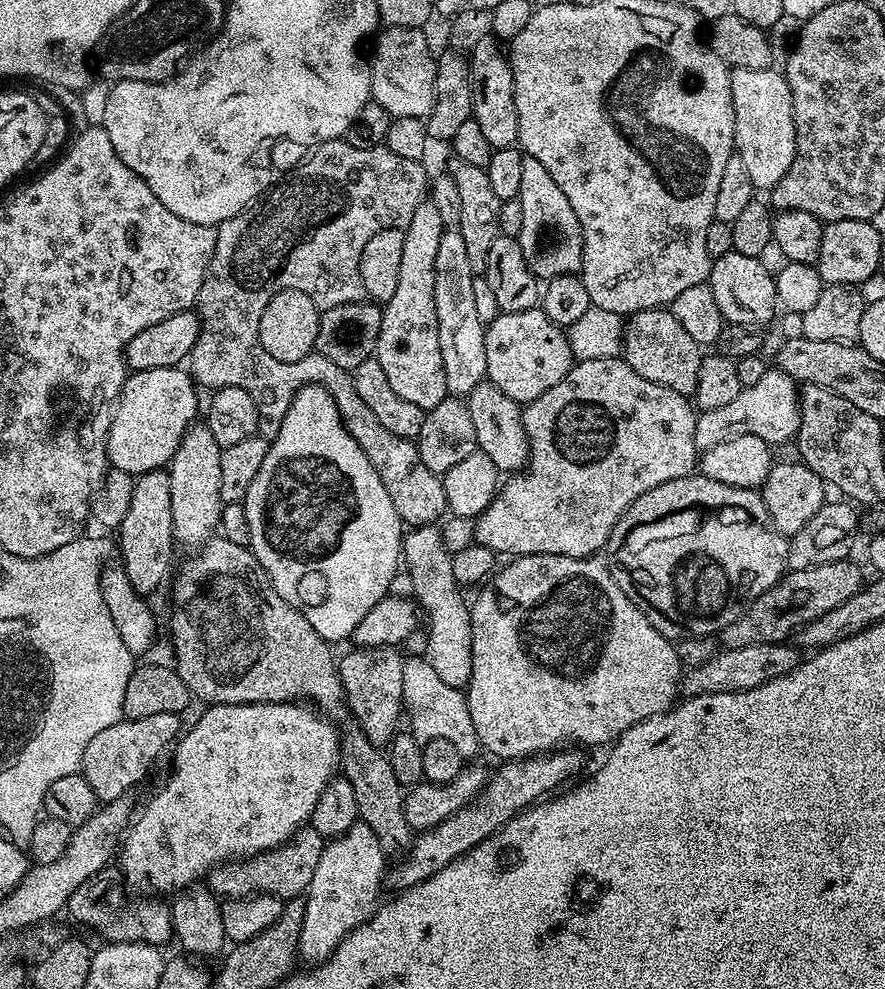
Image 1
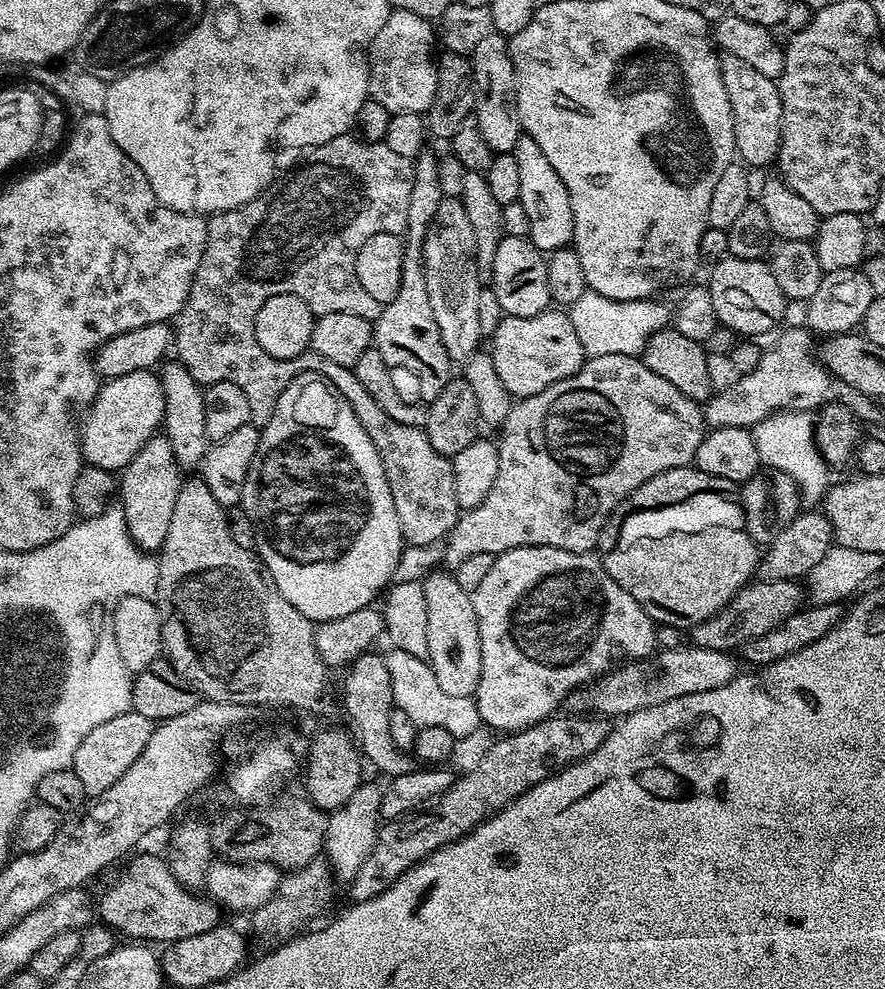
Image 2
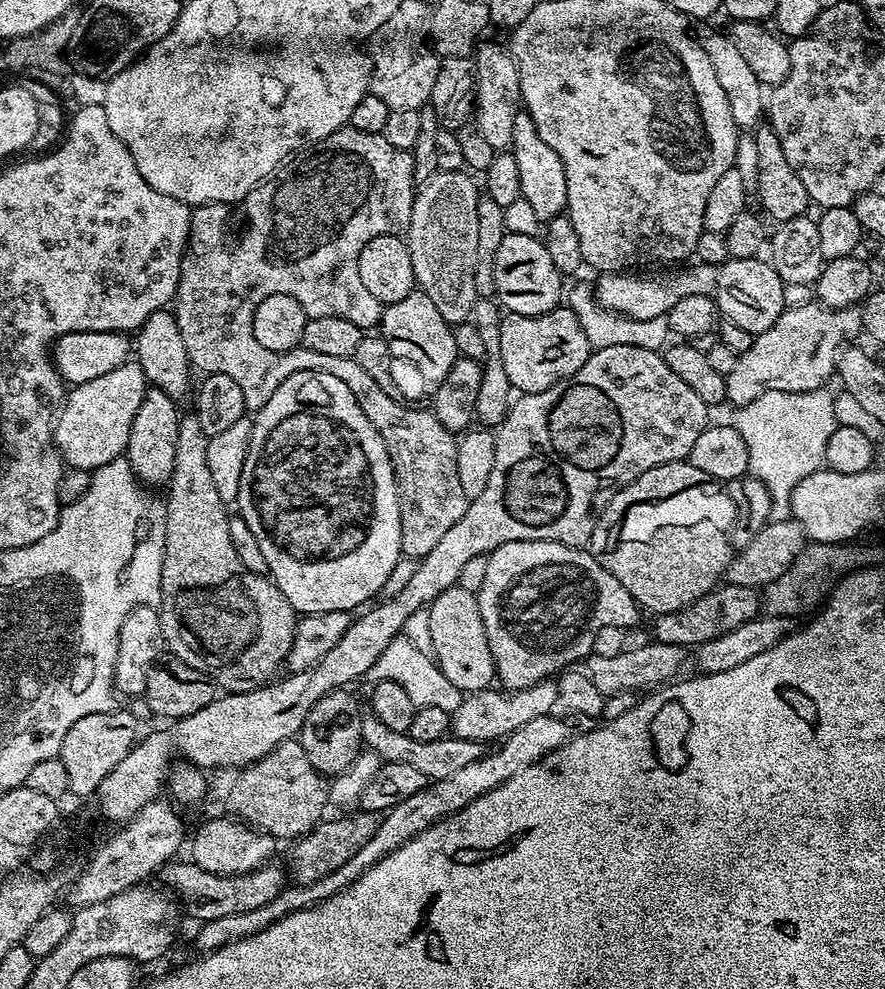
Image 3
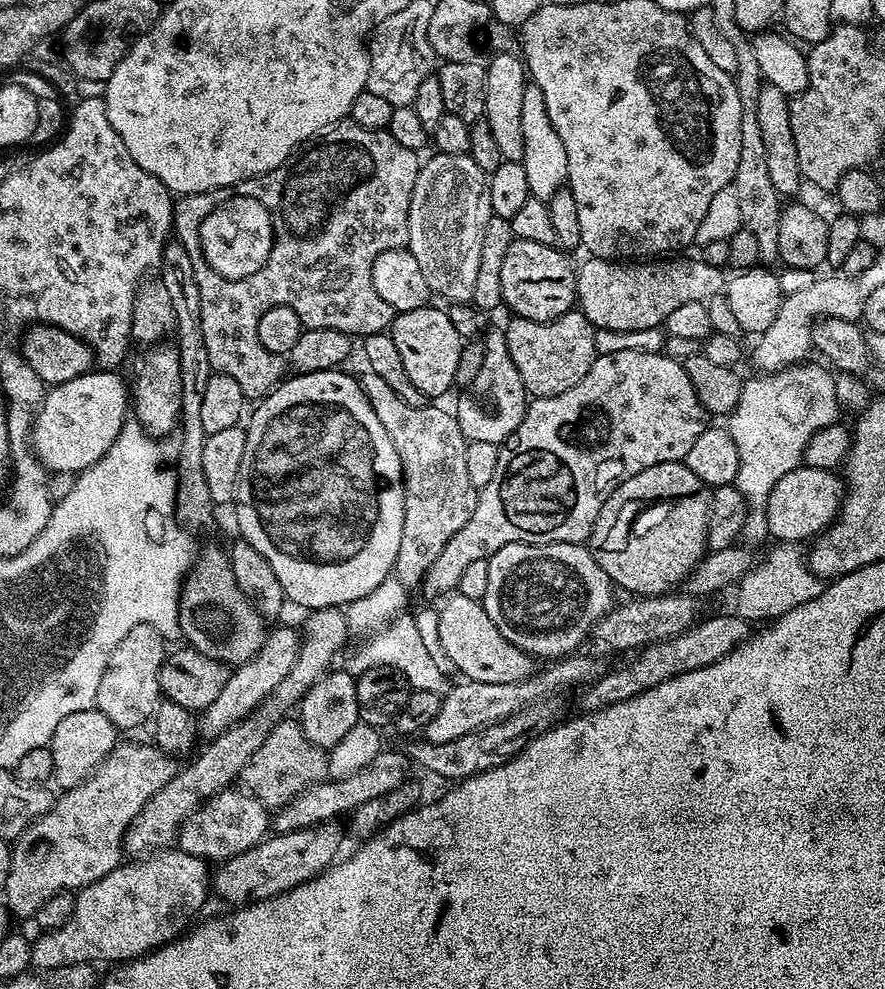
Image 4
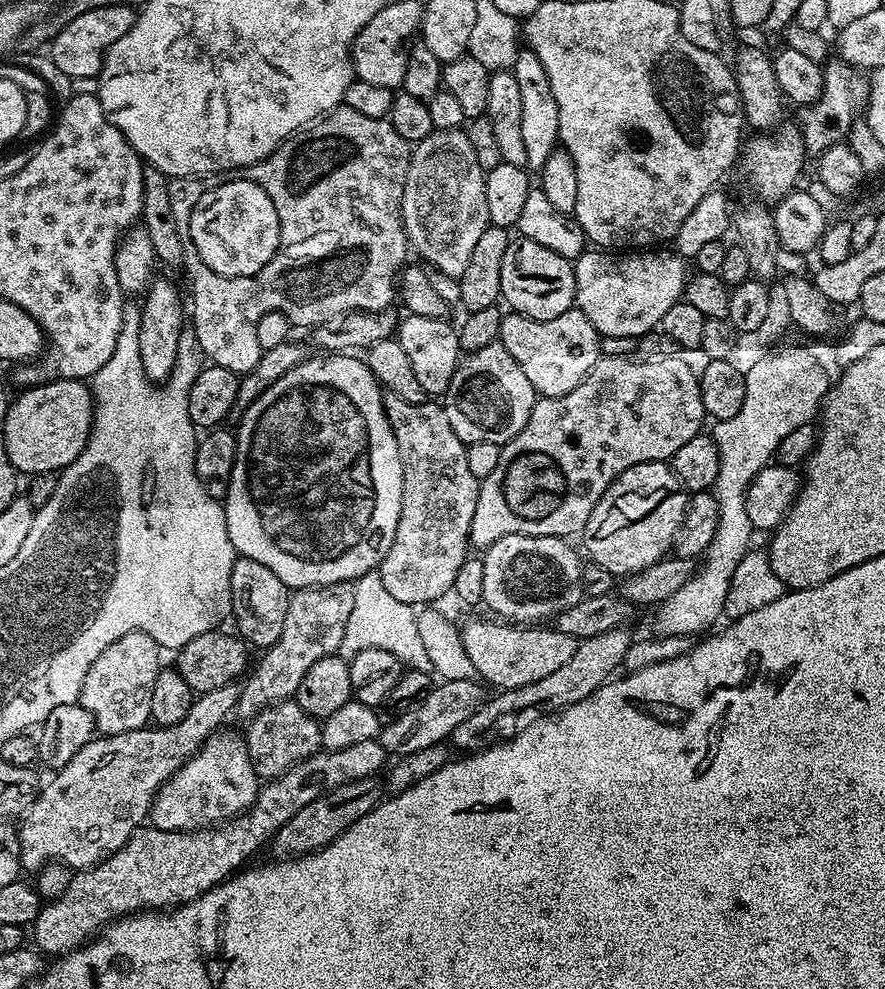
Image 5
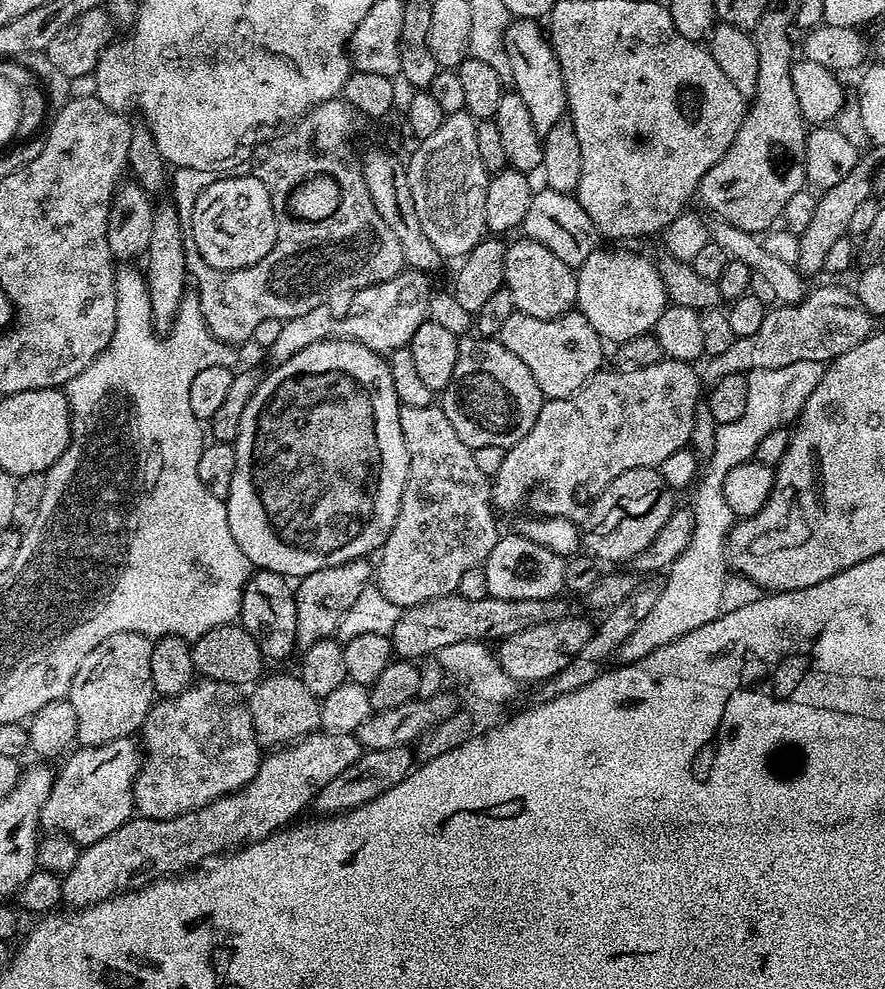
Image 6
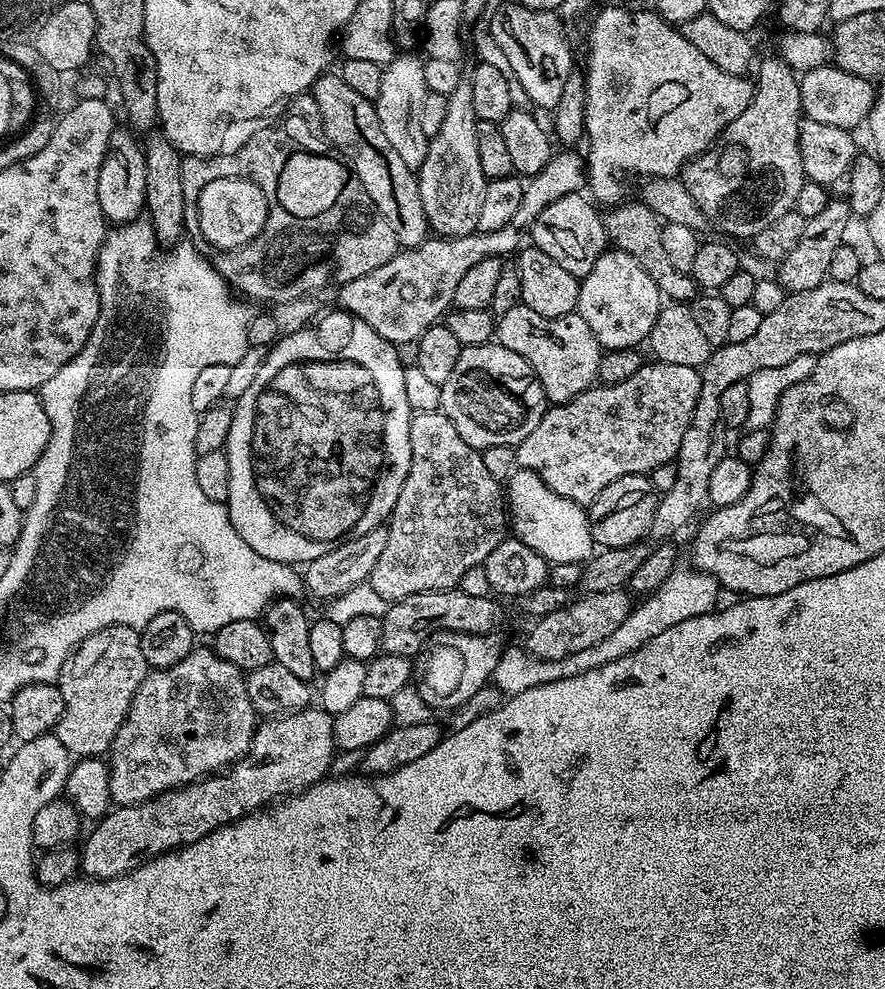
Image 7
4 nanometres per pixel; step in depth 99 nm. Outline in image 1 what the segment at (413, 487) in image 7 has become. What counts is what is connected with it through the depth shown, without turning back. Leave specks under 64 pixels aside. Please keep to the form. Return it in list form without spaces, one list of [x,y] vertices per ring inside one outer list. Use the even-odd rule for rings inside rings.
[[[352,383],[331,385],[330,391],[346,430],[356,439],[358,446],[362,446],[366,458],[370,458],[374,470],[386,486],[386,494],[390,494],[390,502],[394,502],[394,510],[398,510],[401,521],[408,526],[436,524],[445,515],[448,506],[444,482],[437,473],[429,470],[426,462],[422,462],[419,447],[411,440],[390,434],[390,430],[386,430],[386,426],[382,426],[382,422],[374,418],[370,406],[362,402],[362,397],[358,390],[354,390]]]

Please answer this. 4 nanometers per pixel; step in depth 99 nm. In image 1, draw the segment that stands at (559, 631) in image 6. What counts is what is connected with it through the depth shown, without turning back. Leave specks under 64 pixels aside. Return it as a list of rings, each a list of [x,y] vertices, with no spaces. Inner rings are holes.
[[[421,524],[405,531],[402,536],[402,560],[406,565],[406,574],[412,580],[412,596],[421,609],[428,611],[428,650],[426,659],[434,666],[438,678],[451,688],[463,689],[470,678],[472,669],[472,614],[469,605],[464,604],[461,585],[454,578],[452,553],[446,550],[442,542],[442,534],[436,524]]]

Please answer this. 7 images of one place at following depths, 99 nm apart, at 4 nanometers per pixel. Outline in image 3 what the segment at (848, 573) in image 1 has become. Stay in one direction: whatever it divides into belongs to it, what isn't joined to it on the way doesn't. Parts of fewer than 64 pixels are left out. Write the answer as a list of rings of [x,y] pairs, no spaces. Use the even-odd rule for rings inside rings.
[[[724,582],[682,610],[659,613],[655,617],[654,640],[657,644],[673,644],[685,650],[692,650],[697,644],[734,630],[734,626],[742,626],[742,622],[750,622],[754,617],[761,615],[761,612],[762,596],[757,589]]]

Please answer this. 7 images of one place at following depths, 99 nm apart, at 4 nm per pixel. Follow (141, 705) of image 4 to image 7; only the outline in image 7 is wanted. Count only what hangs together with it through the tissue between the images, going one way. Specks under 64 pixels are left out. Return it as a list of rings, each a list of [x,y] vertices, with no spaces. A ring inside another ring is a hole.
[[[106,626],[90,634],[64,660],[58,687],[62,694],[64,713],[56,723],[54,734],[72,758],[100,758],[111,749],[118,730],[124,724],[138,686],[147,678],[150,669],[142,654],[142,642],[137,629],[126,626]]]

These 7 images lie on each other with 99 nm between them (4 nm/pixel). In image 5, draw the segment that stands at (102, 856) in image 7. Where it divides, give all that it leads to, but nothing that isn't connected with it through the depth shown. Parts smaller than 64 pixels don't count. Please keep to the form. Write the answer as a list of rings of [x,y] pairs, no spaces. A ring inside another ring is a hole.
[[[379,739],[358,742],[358,746],[348,746],[346,750],[342,752],[321,750],[317,752],[315,756],[311,756],[310,759],[304,760],[303,763],[296,764],[286,775],[280,776],[277,780],[271,780],[268,783],[265,783],[263,787],[261,787],[260,792],[256,795],[256,800],[252,803],[251,808],[249,808],[243,816],[238,816],[234,820],[221,823],[219,826],[205,828],[199,832],[169,832],[166,834],[162,830],[158,830],[151,826],[141,826],[137,828],[136,833],[133,834],[117,852],[113,852],[112,855],[101,860],[94,868],[77,871],[75,875],[73,875],[70,886],[66,886],[66,894],[62,894],[56,900],[49,901],[41,907],[40,913],[36,915],[36,919],[30,928],[31,939],[32,936],[36,939],[37,945],[35,944],[35,947],[39,949],[45,957],[52,956],[48,958],[67,956],[68,953],[75,952],[77,948],[84,947],[84,945],[89,943],[97,934],[103,933],[104,929],[107,928],[109,924],[117,920],[123,920],[126,916],[139,914],[149,910],[171,910],[180,907],[182,904],[189,904],[192,900],[198,899],[202,894],[206,894],[210,889],[218,887],[219,884],[224,883],[224,881],[229,879],[233,874],[241,871],[241,869],[249,863],[247,860],[250,859],[263,844],[265,847],[265,845],[271,841],[272,837],[275,836],[276,832],[282,830],[282,826],[286,826],[286,822],[290,822],[290,818],[294,818],[294,814],[298,814],[298,810],[302,810],[302,806],[314,802],[320,796],[326,795],[327,792],[333,792],[335,788],[342,787],[344,784],[350,784],[355,780],[362,780],[367,776],[376,776],[377,773],[379,773],[379,768],[382,767],[381,769],[383,769],[385,767],[384,760],[386,761],[386,753],[384,747],[381,746]]]

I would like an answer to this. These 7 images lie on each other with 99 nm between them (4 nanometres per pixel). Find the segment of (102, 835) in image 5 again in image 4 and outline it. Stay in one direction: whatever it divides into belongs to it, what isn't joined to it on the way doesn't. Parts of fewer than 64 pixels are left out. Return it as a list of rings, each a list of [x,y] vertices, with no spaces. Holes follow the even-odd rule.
[[[276,628],[273,632],[271,629],[262,650],[258,650],[258,654],[254,654],[254,658],[250,658],[245,664],[233,667],[228,673],[226,686],[222,686],[222,694],[218,694],[218,698],[214,698],[214,702],[203,709],[202,719],[198,724],[199,735],[215,738],[232,728],[239,720],[245,720],[271,694],[274,686],[278,686],[278,682],[282,682],[282,678],[290,674],[300,653],[301,643],[302,636],[297,629],[296,632],[292,628]],[[117,743],[116,749],[103,760],[91,774],[78,786],[61,791],[55,797],[52,809],[42,814],[11,845],[9,870],[6,874],[5,888],[2,891],[3,903],[7,904],[13,917],[35,917],[46,898],[54,898],[59,892],[70,892],[84,888],[87,884],[98,882],[122,863],[124,835],[134,822],[134,818],[174,778],[178,771],[173,757],[156,747],[155,743],[124,744]]]

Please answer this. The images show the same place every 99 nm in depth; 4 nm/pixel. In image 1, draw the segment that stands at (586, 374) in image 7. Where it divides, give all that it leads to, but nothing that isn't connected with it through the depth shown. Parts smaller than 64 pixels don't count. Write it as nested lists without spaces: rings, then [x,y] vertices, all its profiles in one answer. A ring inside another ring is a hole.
[[[540,306],[521,312],[501,312],[494,322],[486,325],[484,341],[487,379],[506,398],[514,398],[521,406],[546,394],[550,386],[558,386],[574,363],[567,331],[550,322]]]

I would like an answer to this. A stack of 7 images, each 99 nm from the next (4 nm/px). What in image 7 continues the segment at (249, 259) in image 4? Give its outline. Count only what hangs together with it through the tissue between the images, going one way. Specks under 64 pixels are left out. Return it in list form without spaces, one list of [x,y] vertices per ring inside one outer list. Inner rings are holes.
[[[215,179],[200,191],[196,211],[201,234],[222,252],[233,252],[255,241],[263,230],[268,217],[268,203],[261,188],[252,180]]]

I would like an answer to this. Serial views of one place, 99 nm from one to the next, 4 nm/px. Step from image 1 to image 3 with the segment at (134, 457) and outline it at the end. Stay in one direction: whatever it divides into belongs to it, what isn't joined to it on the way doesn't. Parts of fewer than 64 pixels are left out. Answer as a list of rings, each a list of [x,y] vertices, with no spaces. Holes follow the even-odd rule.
[[[135,362],[110,370],[110,374],[102,374],[102,378],[75,385],[67,393],[56,417],[54,439],[65,465],[95,470],[121,459],[128,451],[134,416],[138,414],[149,387],[144,371]]]

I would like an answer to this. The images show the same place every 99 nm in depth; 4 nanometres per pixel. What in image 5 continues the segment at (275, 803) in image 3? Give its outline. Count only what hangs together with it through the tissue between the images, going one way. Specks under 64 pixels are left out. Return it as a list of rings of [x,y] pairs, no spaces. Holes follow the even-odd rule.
[[[295,702],[274,704],[264,709],[249,724],[252,725],[248,728],[248,736],[246,735],[248,753],[261,781],[277,780],[296,764],[303,763],[321,751],[321,721],[315,716],[306,714],[306,710],[302,710],[302,706],[298,706]]]

